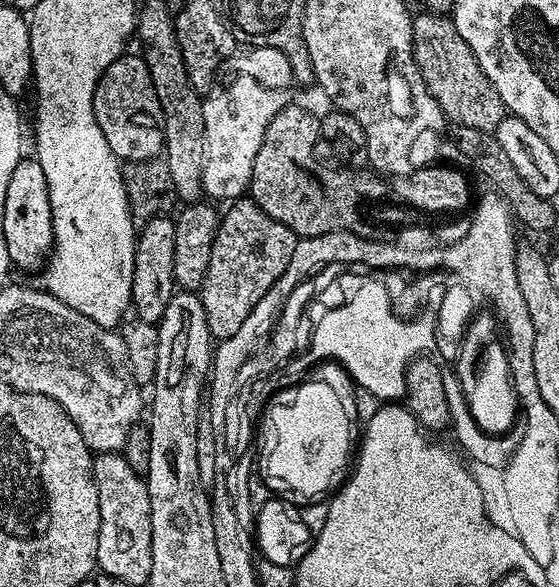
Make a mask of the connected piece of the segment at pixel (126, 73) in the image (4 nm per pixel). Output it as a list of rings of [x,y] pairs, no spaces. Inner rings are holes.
[[[142,55],[117,57],[101,74],[93,94],[93,114],[109,150],[120,161],[154,160],[164,151],[163,111]]]

